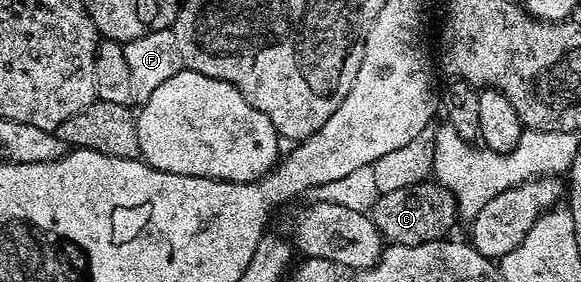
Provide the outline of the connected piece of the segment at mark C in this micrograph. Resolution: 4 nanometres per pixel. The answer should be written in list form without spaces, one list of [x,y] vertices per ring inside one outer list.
[[[437,182],[404,186],[381,194],[377,199],[368,215],[387,245],[420,246],[424,242],[443,239],[449,233],[446,231],[459,219],[453,194]]]

